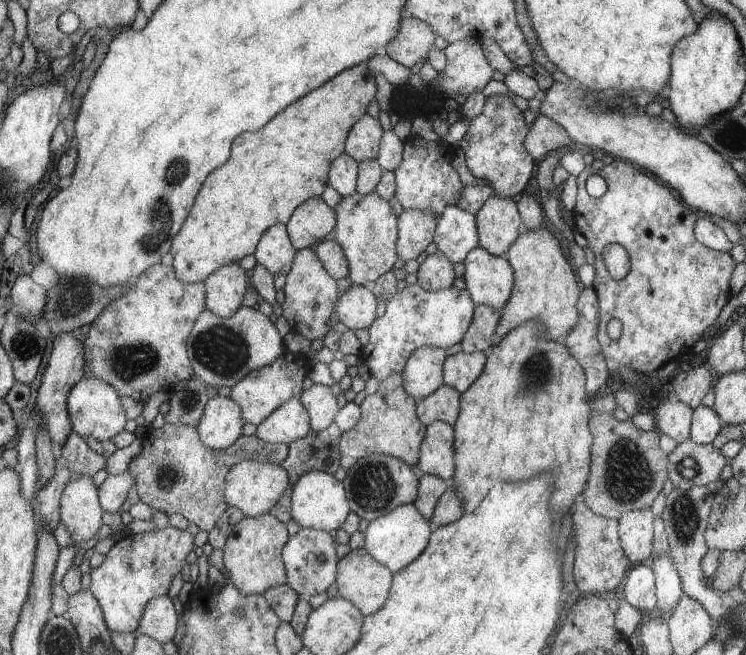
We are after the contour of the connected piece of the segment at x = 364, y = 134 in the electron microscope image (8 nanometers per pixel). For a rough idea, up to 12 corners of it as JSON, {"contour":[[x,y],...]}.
{"contour":[[364,114],[347,136],[354,160],[376,160],[382,126]]}

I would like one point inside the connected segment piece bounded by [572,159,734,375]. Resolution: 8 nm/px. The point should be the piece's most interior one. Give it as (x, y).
(676, 287)

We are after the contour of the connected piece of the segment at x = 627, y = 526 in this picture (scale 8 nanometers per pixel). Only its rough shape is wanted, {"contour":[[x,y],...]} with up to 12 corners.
{"contour":[[624,512],[619,536],[632,566],[655,544],[654,514]]}

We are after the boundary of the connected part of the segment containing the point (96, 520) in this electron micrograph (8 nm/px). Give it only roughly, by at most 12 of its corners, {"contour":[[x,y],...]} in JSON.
{"contour":[[70,477],[59,515],[73,543],[102,528],[98,488]]}

